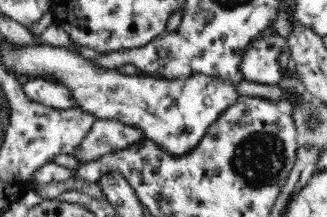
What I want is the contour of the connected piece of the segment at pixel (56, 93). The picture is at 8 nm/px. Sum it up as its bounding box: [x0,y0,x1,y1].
[23,77,77,108]

